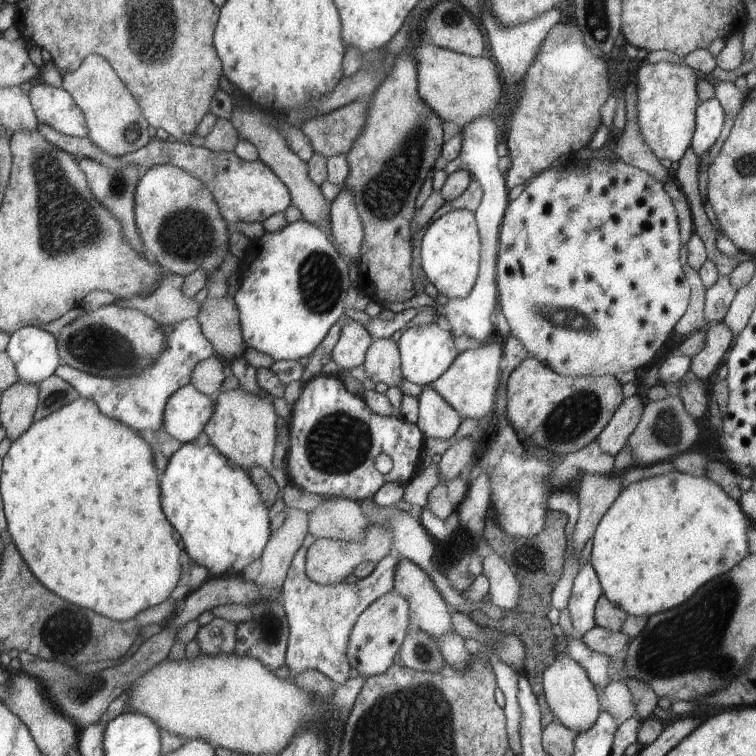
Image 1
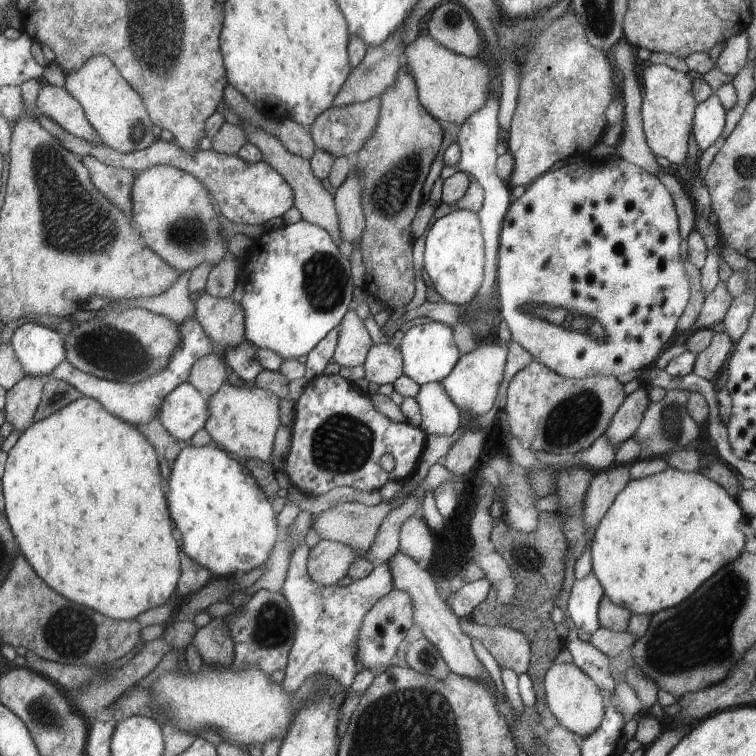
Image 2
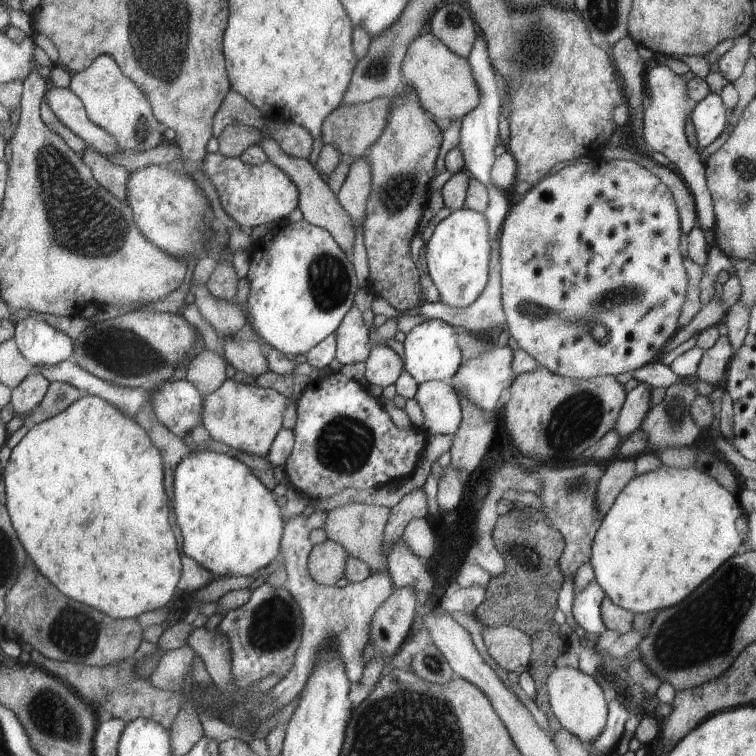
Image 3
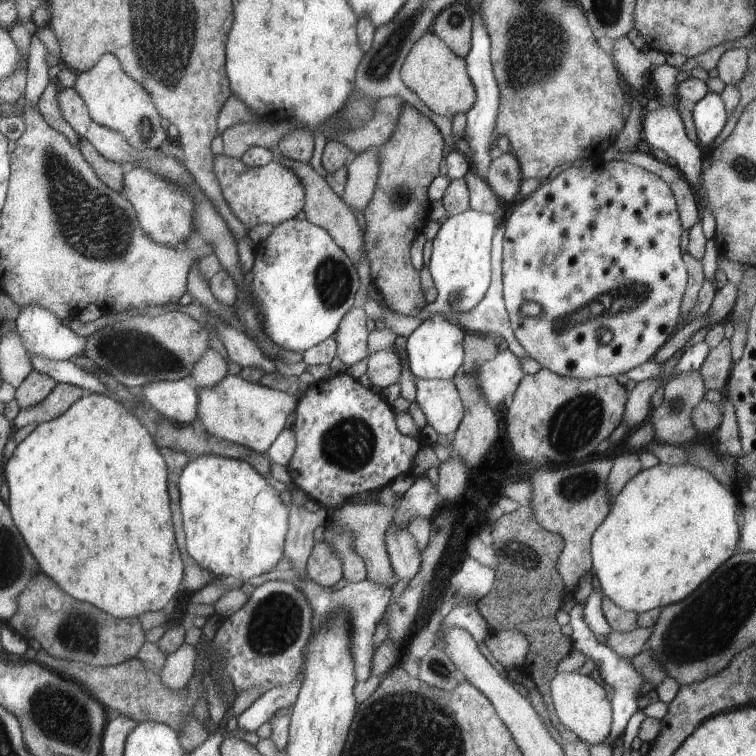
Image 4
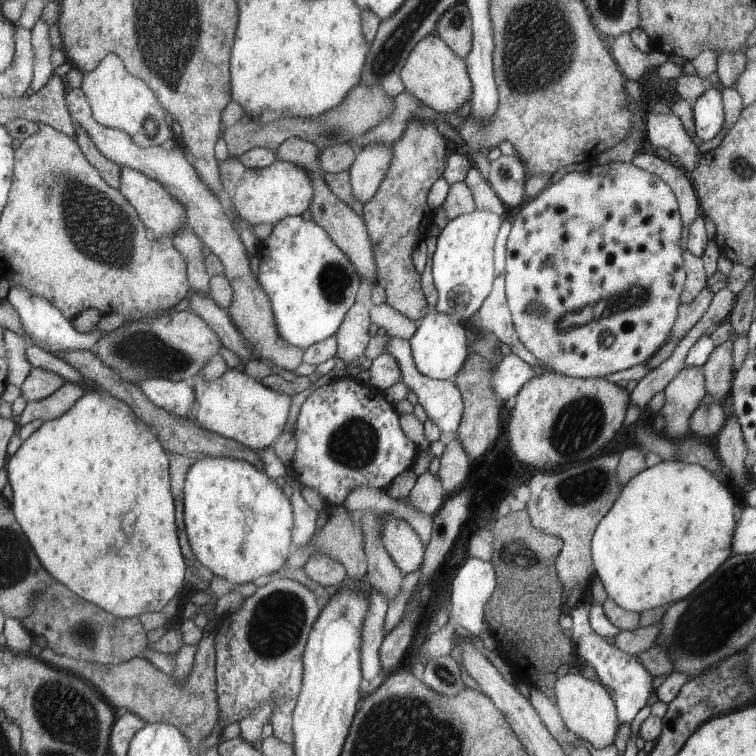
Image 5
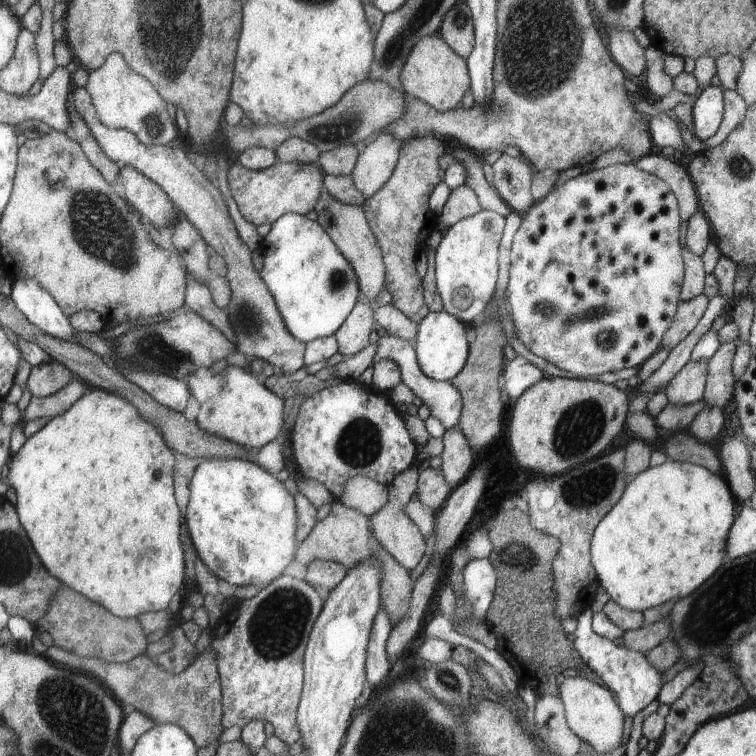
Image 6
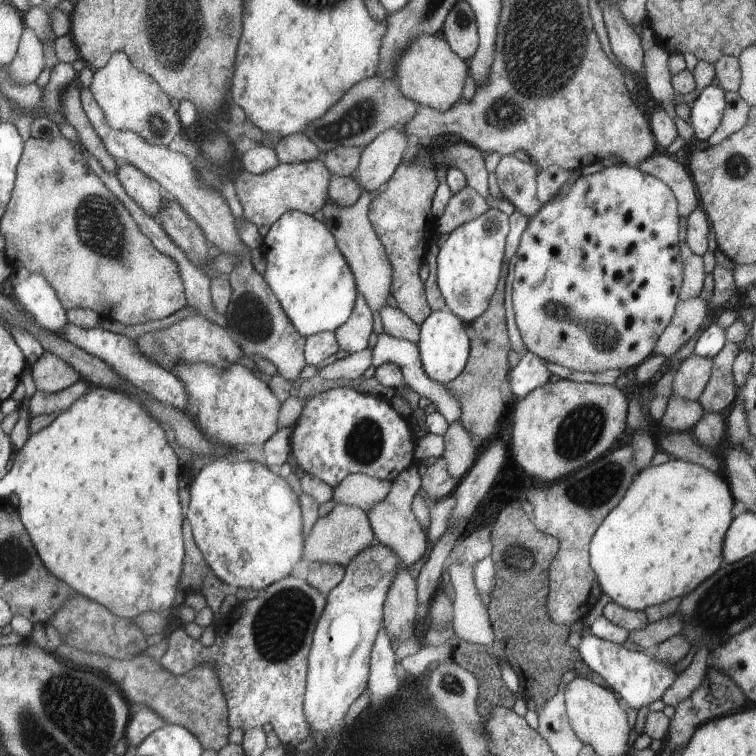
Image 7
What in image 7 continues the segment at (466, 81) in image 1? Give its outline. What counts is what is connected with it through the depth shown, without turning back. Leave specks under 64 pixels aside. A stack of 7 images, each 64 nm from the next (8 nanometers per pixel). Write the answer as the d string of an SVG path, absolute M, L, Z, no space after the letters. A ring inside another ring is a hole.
M439 33L435 35L419 34L415 36L407 50L395 64L395 77L399 92L419 105L443 112L451 108L461 98L461 88L467 78L467 64L462 57L457 58Z

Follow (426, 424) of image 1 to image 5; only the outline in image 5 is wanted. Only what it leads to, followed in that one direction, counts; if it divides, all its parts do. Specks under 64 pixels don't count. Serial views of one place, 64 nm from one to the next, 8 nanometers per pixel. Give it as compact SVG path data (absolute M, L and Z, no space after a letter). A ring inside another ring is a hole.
M389 337L383 353L392 356L401 368L401 380L417 397L419 406L423 408L427 418L437 426L440 432L455 432L458 429L462 414L462 398L458 388L451 379L430 379L419 374L411 361L411 348L408 340L399 337Z

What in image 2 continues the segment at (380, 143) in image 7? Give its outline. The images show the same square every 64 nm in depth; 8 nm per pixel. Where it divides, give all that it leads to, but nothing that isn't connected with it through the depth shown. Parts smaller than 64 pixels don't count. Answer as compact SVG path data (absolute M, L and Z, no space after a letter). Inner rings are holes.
M351 168L347 178L336 188L333 196L335 212L339 218L338 230L341 241L360 242L364 227L363 210L361 210L361 180Z

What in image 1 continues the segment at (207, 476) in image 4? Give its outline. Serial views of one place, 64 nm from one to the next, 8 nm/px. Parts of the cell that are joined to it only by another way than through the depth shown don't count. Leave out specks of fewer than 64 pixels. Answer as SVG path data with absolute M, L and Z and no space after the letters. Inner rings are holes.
M183 443L169 458L160 461L159 471L163 512L167 512L167 520L181 536L184 551L195 564L205 567L213 576L223 577L230 574L230 570L239 574L243 566L247 566L255 558L261 558L263 548L271 538L267 528L269 508L263 504L258 489L254 488L254 482L249 482L241 466L227 460L227 456L223 456L210 443L205 446Z

